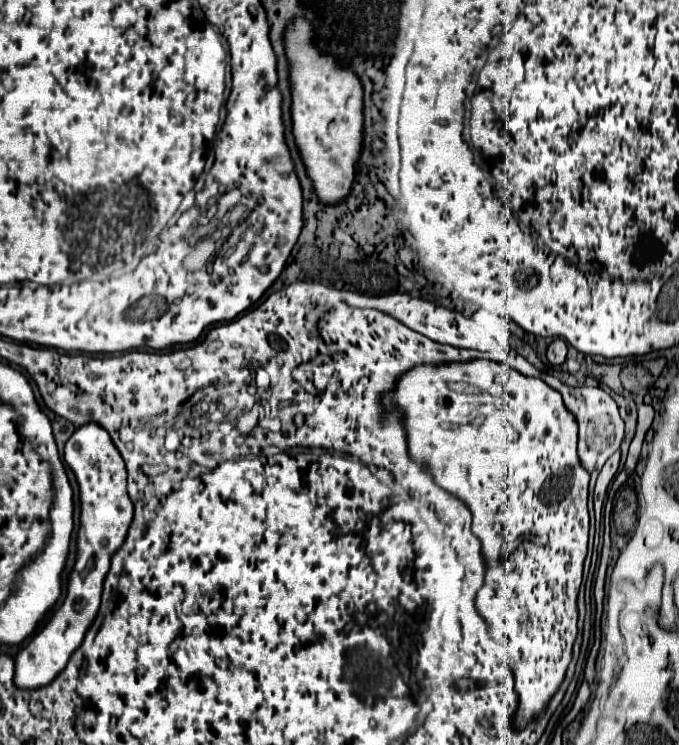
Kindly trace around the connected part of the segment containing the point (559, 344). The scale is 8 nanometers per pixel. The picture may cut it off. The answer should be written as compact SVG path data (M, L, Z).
M554 339L550 345L548 345L548 351L546 351L546 357L552 365L562 365L564 359L566 359L566 343L562 339Z

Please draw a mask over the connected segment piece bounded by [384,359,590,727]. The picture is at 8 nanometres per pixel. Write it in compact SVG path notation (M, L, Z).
M482 359L480 361L468 361L468 363L456 363L456 365L450 363L450 365L420 365L420 367L414 367L400 377L396 389L392 393L388 393L384 397L384 401L396 403L404 413L404 425L406 425L406 431L408 431L410 455L434 473L434 481L438 485L442 485L446 491L450 491L452 495L462 499L468 505L468 509L472 511L472 517L474 517L472 531L482 541L482 553L484 553L486 563L488 563L484 587L478 591L478 597L476 597L476 609L480 611L482 617L486 617L490 635L498 643L508 647L508 659L512 663L514 677L516 677L516 691L520 695L520 707L518 707L518 715L514 719L514 725L524 727L528 721L532 721L536 715L540 715L546 709L550 697L558 691L558 687L564 679L564 673L566 673L572 661L573 645L578 634L576 597L578 597L582 584L583 565L588 552L590 518L587 503L590 475L588 475L588 471L582 469L578 455L576 455L576 443L578 443L576 419L570 411L566 411L560 393L554 391L552 387L548 387L544 381L534 379L534 377L524 377L518 371L512 371L502 363L482 361Z

